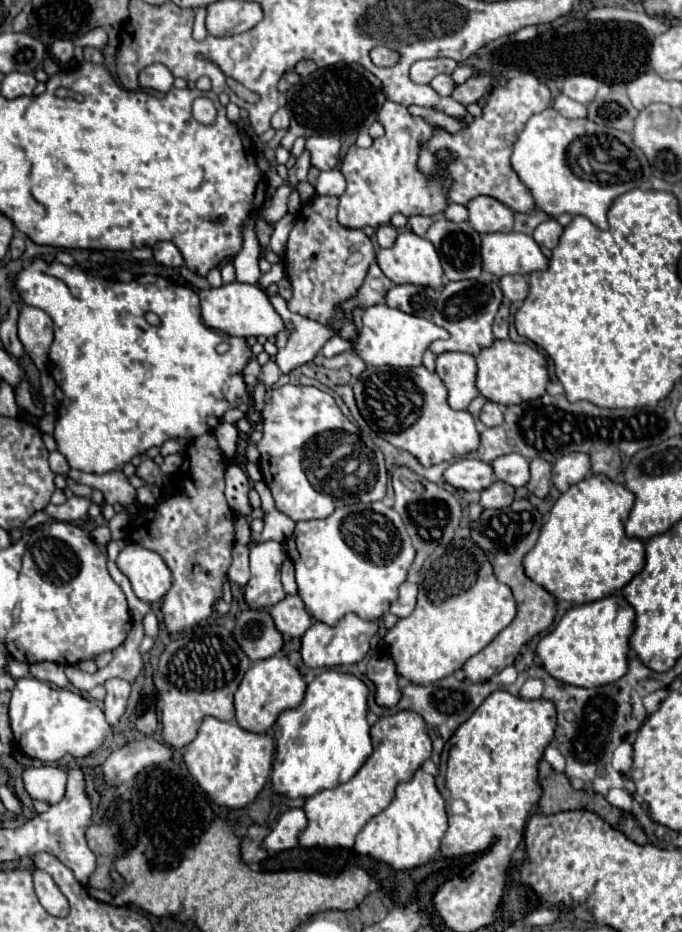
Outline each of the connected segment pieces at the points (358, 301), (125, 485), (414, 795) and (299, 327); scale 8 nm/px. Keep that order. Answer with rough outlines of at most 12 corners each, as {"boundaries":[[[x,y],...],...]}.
{"boundaries":[[[371,264],[357,296],[343,302],[347,318],[351,308],[383,302],[391,282],[377,264]],[[71,470],[79,484],[101,490],[105,504],[135,502],[135,488],[123,472],[87,474]],[[419,768],[357,834],[355,850],[409,870],[447,832],[435,776]],[[279,294],[269,302],[285,330],[275,336],[277,366],[289,374],[311,362],[337,334],[287,308]]]}

